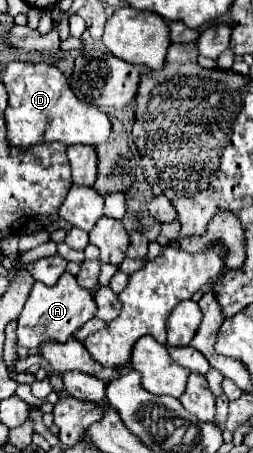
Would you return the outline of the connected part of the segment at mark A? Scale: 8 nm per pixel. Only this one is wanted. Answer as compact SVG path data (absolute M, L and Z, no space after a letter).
M65 271L53 287L39 283L33 285L29 301L25 303L25 309L19 315L17 343L27 349L33 349L39 347L41 341L45 339L67 341L77 329L81 329L89 319L93 319L95 313L97 313L97 303L93 301L93 295L87 289L79 287L77 279Z

